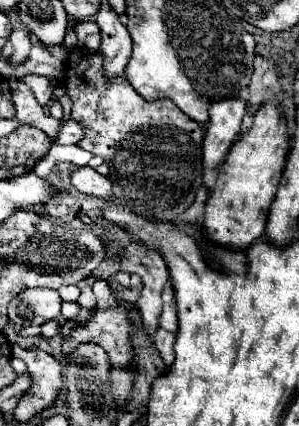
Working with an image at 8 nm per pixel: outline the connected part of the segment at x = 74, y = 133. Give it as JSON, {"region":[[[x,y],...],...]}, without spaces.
{"region":[[[68,120],[68,122],[64,122],[60,126],[58,136],[52,142],[54,144],[78,144],[82,140],[82,136],[84,136],[82,126],[78,122],[74,122],[74,120]]]}

